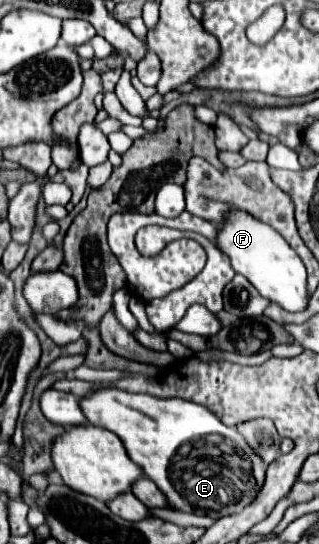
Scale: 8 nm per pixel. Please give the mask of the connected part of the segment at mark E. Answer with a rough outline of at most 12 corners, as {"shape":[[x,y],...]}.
{"shape":[[102,387],[120,437],[170,509],[220,519],[264,485],[234,427],[184,399]]}

